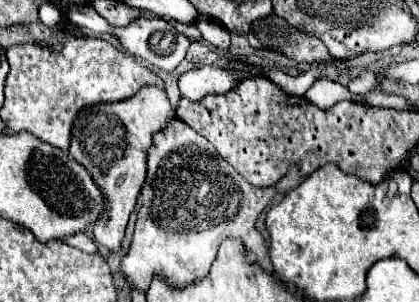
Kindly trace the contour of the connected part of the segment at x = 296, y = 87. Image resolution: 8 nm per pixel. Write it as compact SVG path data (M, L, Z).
M265 68L265 76L269 80L273 80L273 84L277 84L281 90L285 90L287 94L291 96L303 96L307 92L307 88L319 78L319 72L317 70L309 70L305 74L297 74L297 76L289 76L289 74L283 74L279 70L271 70L271 68Z

